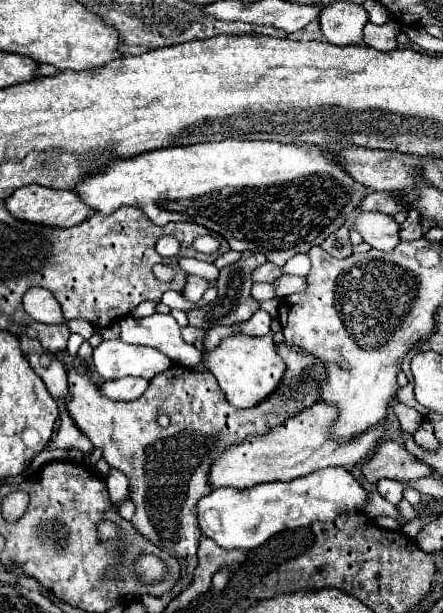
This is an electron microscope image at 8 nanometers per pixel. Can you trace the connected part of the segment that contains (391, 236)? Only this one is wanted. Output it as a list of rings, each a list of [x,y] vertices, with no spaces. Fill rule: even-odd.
[[[361,212],[351,222],[351,228],[361,232],[371,248],[391,252],[399,244],[399,224],[381,212]]]

